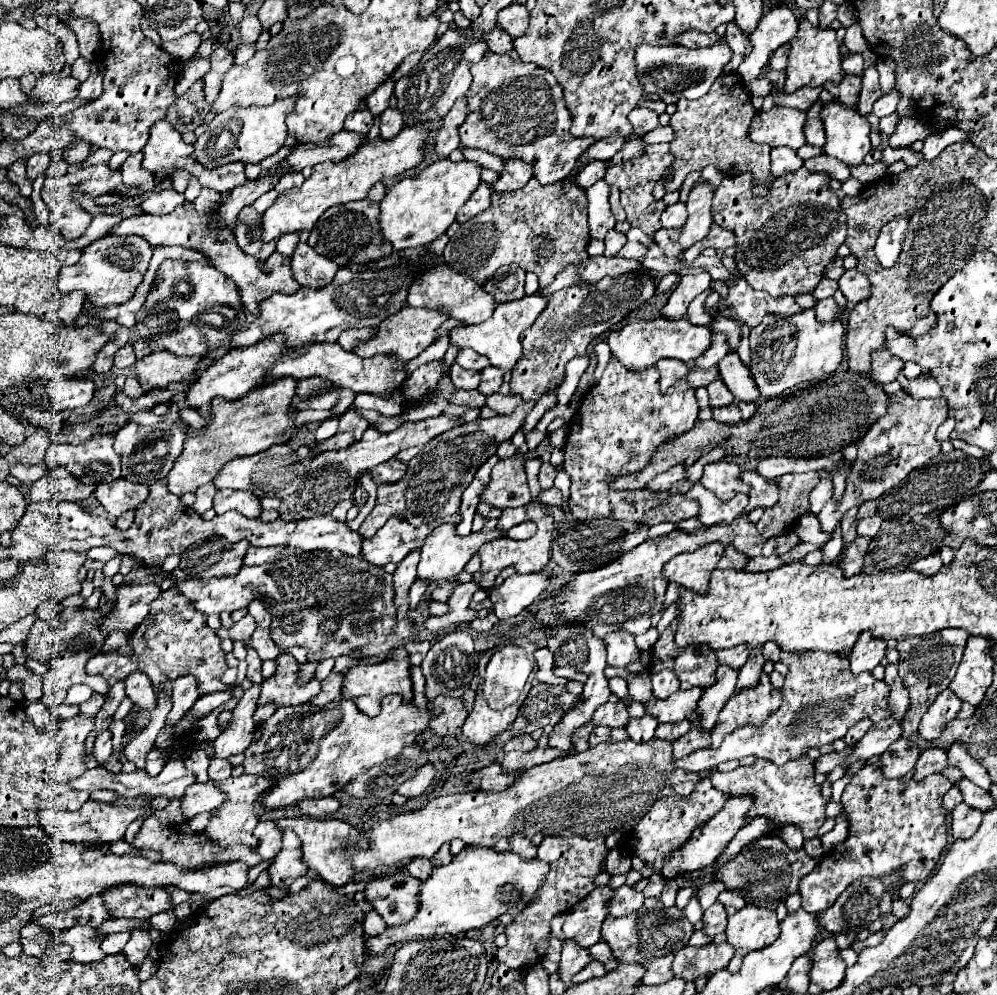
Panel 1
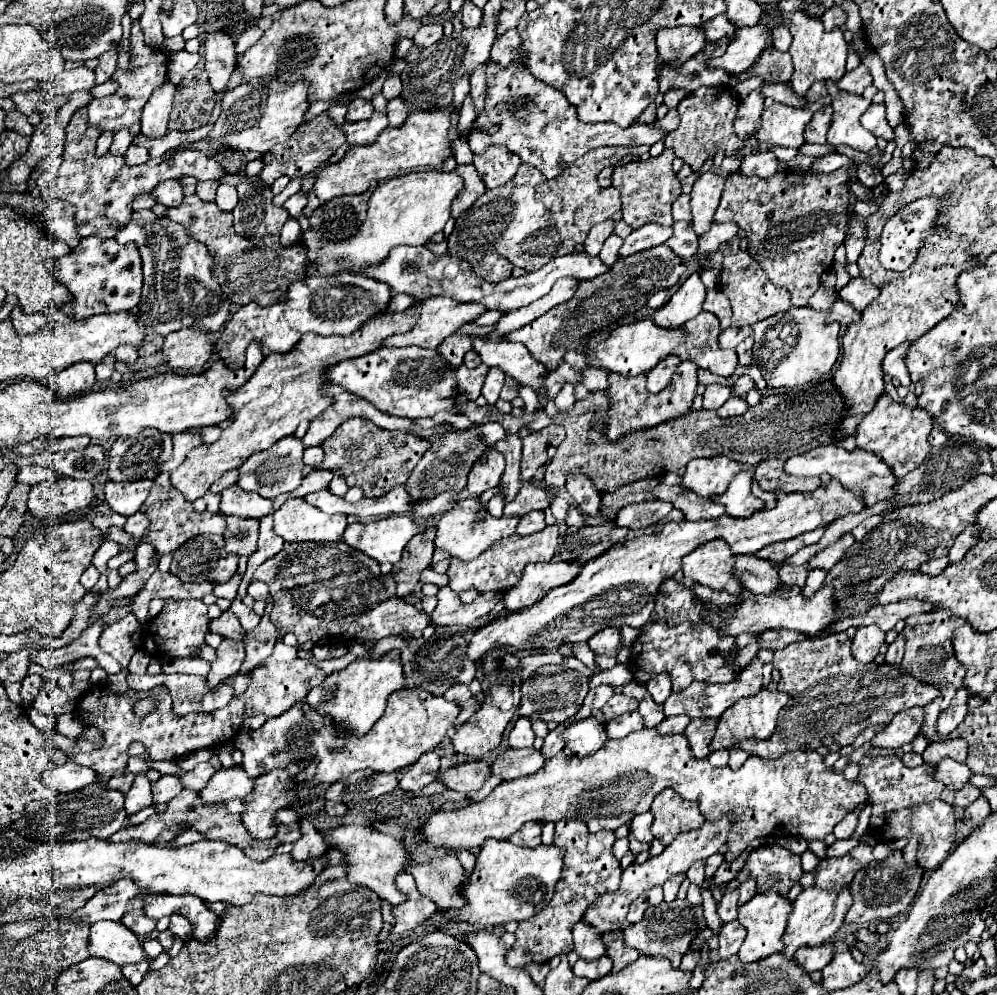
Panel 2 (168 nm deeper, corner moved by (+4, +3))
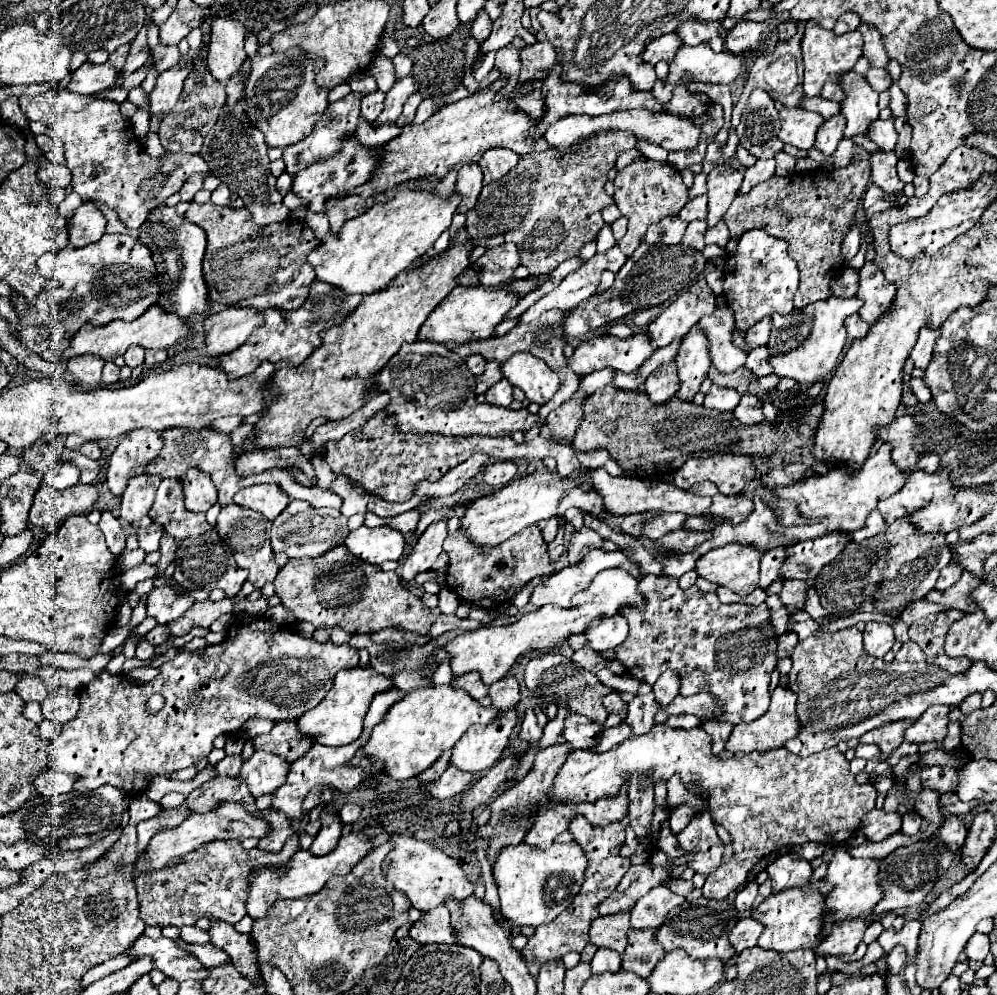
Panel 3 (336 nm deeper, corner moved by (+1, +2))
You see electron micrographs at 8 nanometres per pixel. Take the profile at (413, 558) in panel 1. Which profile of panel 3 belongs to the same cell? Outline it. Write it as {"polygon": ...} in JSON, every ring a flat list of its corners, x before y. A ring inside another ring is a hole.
{"polygon":[[437,521,427,527,427,531,419,537,411,555,405,559,401,567,401,579,413,581,419,573,429,571,441,553,441,545,447,537,447,521]]}

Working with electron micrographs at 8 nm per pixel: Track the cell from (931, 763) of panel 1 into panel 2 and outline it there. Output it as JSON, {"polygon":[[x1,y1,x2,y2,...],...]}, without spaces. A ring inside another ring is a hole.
{"polygon":[[942,758,938,764,934,764,934,780,942,780,952,790,962,788,970,776,970,768,966,764,958,764,952,758]]}

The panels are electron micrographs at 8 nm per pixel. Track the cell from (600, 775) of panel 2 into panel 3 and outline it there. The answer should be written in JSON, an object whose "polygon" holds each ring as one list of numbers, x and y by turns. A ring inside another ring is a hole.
{"polygon":[[655,725,647,735,629,737,623,743,615,745,605,753,593,751,571,751,567,761,563,763,561,771,557,773,549,801,565,801,565,803,581,803,581,801,595,801,599,797,615,797,619,787,631,777,631,773,641,773,639,785,645,787,647,783,655,783,657,779,669,779,671,775,679,773,685,785,697,785,699,791,709,791,709,809,715,821,719,821,731,835,733,857,729,861,721,861,721,865,707,877,703,885,703,895,709,899,723,899,733,893,737,887,745,885,747,873,771,851,783,845,801,845,807,841,815,843,843,843,847,841,861,823,861,817,875,807,877,791,873,785,859,785,855,775,849,771,849,761,837,749,823,749,809,757,799,757,787,749,775,749,769,753,753,751,743,755,741,759,721,759,711,753,711,735,705,733,701,727,695,729,673,729,667,725],[647,771,653,771,651,777,645,777]]}

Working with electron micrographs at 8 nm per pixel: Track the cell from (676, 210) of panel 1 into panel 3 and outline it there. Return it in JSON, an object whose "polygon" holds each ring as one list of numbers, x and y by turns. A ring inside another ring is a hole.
{"polygon":[[707,195,695,197,693,201,689,201,681,211,679,217,683,221,697,221,697,219,707,219]]}

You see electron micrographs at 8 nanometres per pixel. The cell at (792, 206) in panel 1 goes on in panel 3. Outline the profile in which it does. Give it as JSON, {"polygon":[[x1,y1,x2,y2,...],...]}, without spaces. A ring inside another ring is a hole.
{"polygon":[[855,145,855,161,843,169,833,169,827,175,819,173,791,173,785,177,773,177,747,195,737,195,725,213,731,238,740,238,747,227,761,227,765,233,785,239,789,243,791,257,797,261,801,271,801,283,795,293,795,307,803,309,815,301,831,297,831,281,841,275,845,261,841,255,841,241,849,231,849,223,855,217,857,205,867,191,871,177,869,153]]}

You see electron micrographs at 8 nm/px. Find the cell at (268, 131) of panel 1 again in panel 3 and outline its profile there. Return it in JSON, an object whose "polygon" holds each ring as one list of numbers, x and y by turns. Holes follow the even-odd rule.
{"polygon":[[295,47,267,57,253,57,251,63,253,67,245,87,245,107,251,123,255,123,259,131,263,131,267,145,287,147,307,137,313,131,319,117,329,107,329,89,321,89,315,83,315,75,319,73,323,59,309,59,305,57,303,49]]}

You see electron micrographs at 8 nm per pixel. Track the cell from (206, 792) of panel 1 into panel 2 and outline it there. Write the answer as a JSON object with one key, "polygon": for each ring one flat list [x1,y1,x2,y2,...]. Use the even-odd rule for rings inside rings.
{"polygon":[[240,766,222,768,208,780,208,786,202,788,198,796,208,806,220,806,226,804,228,800,244,798,244,794,248,794,252,786,254,780,248,778,248,774,244,774]]}

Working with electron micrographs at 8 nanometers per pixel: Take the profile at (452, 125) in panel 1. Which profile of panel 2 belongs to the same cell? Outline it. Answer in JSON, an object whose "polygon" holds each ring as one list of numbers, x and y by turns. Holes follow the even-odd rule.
{"polygon":[[480,66,480,70,476,70,470,76,470,96,474,102,474,110,482,110,484,108,484,94,486,94,486,78,484,78,484,66]]}

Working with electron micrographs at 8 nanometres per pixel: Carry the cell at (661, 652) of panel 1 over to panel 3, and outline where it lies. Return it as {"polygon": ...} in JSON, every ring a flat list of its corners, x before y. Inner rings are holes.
{"polygon":[[645,575,639,581,639,593,645,597,645,607,635,609,629,605,621,605,621,615,629,621,629,637,623,645,613,651,599,653,603,659,617,659,625,665,631,677,655,683,659,675,667,669,675,669,681,675,681,695,693,693,711,693,717,697,717,709,725,709,725,715,709,715,705,719,719,719,737,723,751,723,763,717,769,709,769,675,777,665,777,633,771,627,771,611,767,603,757,607,745,603,723,605,715,593,703,593,697,585,683,591,675,577,657,577]]}

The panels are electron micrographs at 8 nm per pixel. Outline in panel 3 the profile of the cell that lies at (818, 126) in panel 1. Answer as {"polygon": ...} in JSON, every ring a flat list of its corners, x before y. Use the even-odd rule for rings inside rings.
{"polygon":[[835,115,819,127,819,135,815,139,815,147,823,151,823,155,833,155,839,141,843,139,843,129,845,129,845,119,843,115]]}

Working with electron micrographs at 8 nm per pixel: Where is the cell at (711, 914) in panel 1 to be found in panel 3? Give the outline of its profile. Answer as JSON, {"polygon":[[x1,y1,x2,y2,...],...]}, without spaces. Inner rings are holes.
{"polygon":[[755,881,747,883,747,885,737,893,737,897,735,897,735,907,737,907,739,911,751,909,751,905,753,905,753,901,755,901,755,897,757,897,757,891,759,891,759,885,757,885]]}

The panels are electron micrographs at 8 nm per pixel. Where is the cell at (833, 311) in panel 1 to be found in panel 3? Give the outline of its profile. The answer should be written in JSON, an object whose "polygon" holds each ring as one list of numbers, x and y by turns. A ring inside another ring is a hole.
{"polygon":[[857,313,851,315,851,317,847,317,847,333,849,333,849,339,851,341,865,337,869,329,871,329,871,325,867,325]]}

